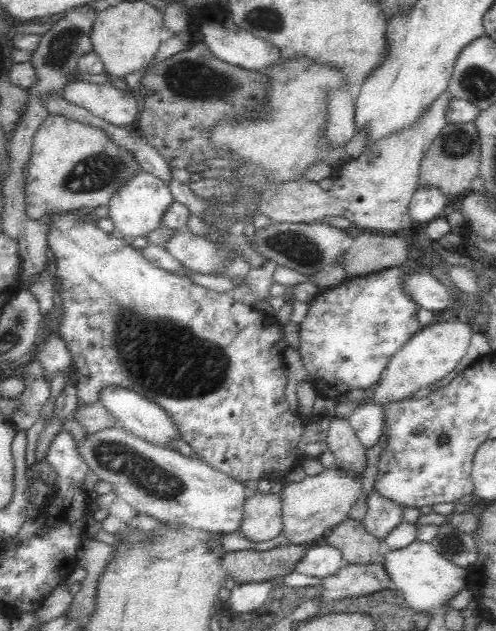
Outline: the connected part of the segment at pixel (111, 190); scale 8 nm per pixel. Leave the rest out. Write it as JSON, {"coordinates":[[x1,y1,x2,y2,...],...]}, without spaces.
{"coordinates":[[49,115,36,131,32,144,30,160,27,163,26,175,26,210,34,220,43,221,55,212,81,209,81,207,101,207,107,205,109,197,120,191,120,188,142,168,135,162,133,155,116,145,97,127,78,123,61,115]]}

